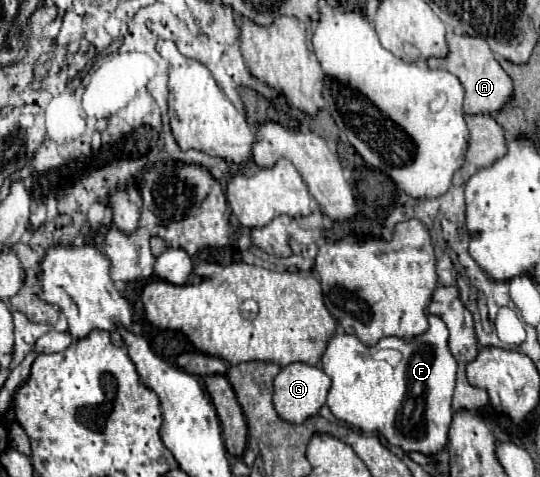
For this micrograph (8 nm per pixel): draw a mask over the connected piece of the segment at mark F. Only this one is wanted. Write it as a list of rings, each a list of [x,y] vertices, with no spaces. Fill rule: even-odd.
[[[430,315],[430,329],[414,339],[402,337],[384,337],[376,345],[368,347],[358,337],[348,333],[338,333],[330,337],[324,359],[320,361],[324,373],[332,379],[332,387],[328,391],[326,405],[334,413],[336,419],[364,431],[364,433],[378,433],[390,445],[396,445],[404,451],[420,451],[420,453],[438,453],[448,443],[448,427],[452,421],[452,393],[456,381],[456,359],[448,347],[448,327],[436,315]],[[378,349],[398,349],[402,359],[398,365],[390,365],[386,361],[376,361],[374,355]]]

